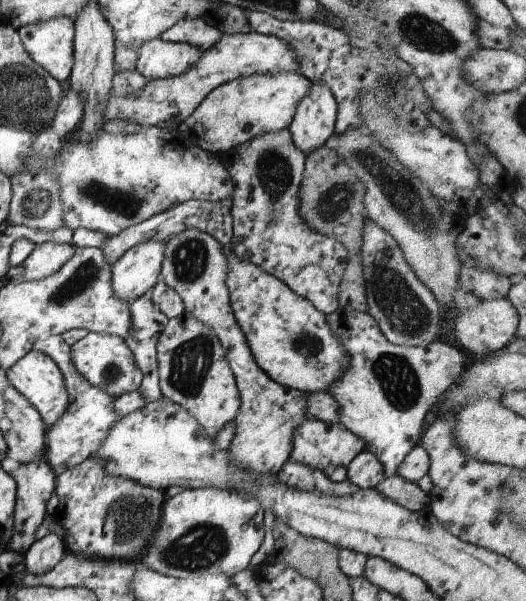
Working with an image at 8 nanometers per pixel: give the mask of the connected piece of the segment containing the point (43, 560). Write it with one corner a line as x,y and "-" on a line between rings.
47,534
41,540
36,540
24,554
25,572
34,575
44,575
51,570
66,553
63,539
55,534

